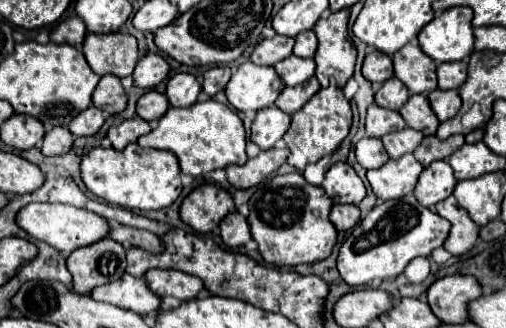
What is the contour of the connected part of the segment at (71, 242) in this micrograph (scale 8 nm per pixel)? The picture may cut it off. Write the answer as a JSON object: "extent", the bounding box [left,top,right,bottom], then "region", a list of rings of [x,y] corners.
{"extent":[17,204,111,254],"region":[[[27,204],[17,216],[17,224],[33,238],[47,242],[65,254],[71,254],[73,250],[83,246],[91,246],[107,238],[107,234],[111,232],[111,224],[103,216],[67,204]]]}

